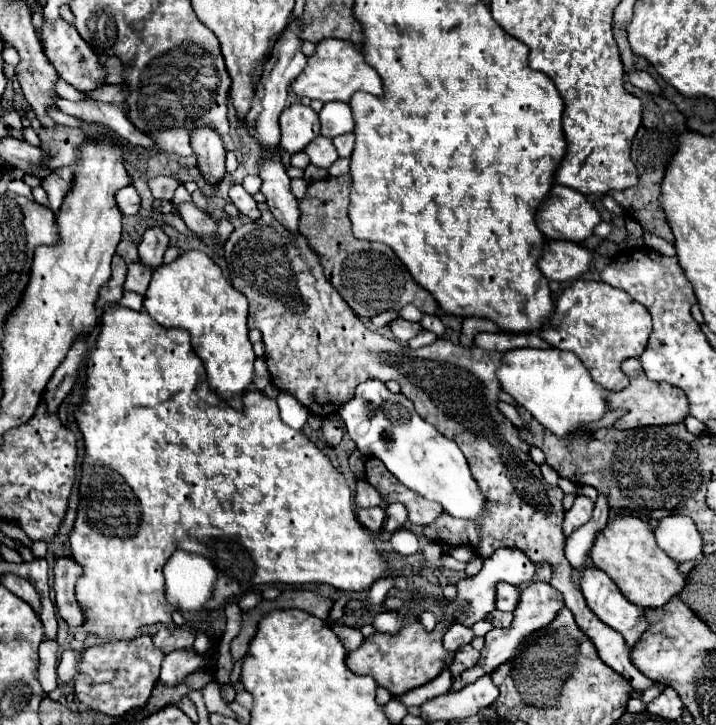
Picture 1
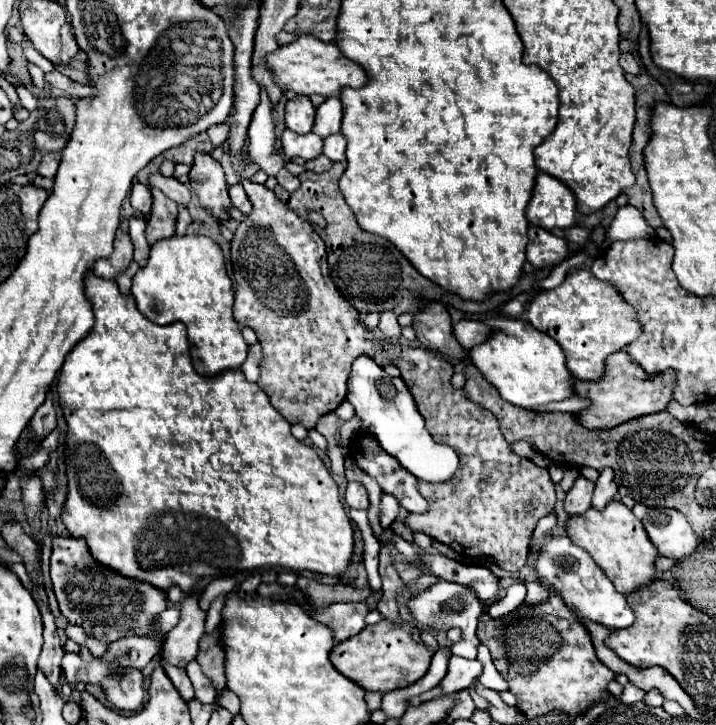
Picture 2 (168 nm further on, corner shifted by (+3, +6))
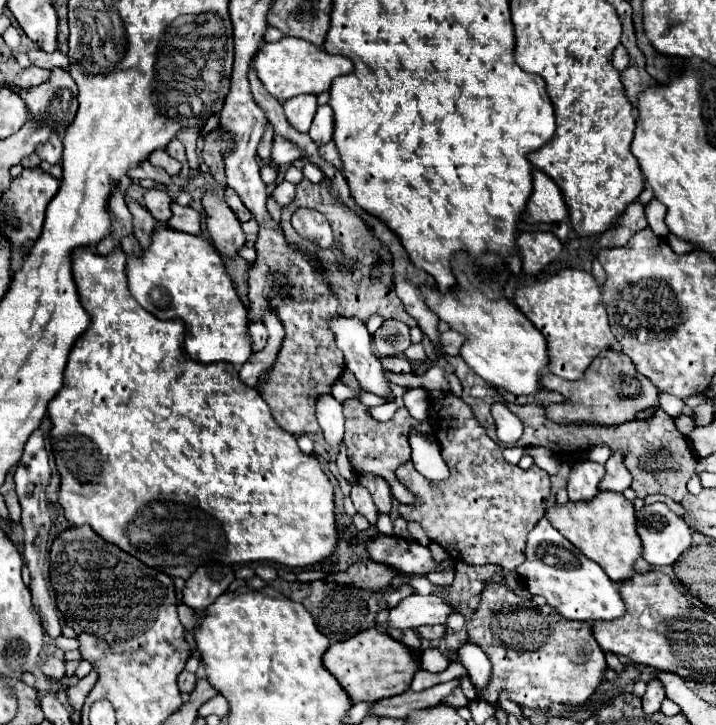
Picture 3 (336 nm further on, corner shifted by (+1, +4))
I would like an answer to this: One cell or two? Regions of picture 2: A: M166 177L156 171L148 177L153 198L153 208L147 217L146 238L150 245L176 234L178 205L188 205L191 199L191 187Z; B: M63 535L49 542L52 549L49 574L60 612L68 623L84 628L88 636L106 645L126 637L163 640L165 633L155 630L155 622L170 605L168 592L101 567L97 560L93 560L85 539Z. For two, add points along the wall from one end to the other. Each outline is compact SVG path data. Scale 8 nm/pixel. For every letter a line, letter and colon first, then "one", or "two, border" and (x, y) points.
A: two, border (151, 188), (156, 187), (177, 205)
B: one

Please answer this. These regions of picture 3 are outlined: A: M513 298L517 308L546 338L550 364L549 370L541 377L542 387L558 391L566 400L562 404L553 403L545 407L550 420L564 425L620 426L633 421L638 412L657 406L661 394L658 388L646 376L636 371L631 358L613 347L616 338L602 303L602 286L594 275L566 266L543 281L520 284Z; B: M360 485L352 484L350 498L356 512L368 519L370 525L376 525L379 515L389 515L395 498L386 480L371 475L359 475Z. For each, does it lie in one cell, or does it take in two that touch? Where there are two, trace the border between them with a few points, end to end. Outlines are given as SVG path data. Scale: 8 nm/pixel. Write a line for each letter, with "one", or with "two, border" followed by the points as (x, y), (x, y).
A: two, border (612, 347), (604, 349), (591, 362), (584, 375), (579, 379), (566, 380), (549, 370)
B: two, border (360, 485), (363, 485), (371, 495), (373, 504), (379, 514)

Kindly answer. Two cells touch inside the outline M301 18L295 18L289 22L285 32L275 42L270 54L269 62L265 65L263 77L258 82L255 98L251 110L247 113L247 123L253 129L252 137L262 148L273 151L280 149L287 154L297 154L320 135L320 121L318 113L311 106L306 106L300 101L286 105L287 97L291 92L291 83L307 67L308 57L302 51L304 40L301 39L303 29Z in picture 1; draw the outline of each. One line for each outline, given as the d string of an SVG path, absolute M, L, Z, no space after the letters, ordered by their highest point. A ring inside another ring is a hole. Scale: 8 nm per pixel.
M295 18L289 22L285 32L275 42L270 54L269 62L265 65L263 77L258 82L255 98L251 105L251 110L247 113L247 123L253 129L252 137L262 148L277 150L280 142L279 115L286 108L287 97L291 92L291 83L307 67L308 57L302 51L304 40L301 39L303 29L301 18Z
M300 101L286 105L279 115L280 142L277 149L287 154L297 154L320 135L318 113Z

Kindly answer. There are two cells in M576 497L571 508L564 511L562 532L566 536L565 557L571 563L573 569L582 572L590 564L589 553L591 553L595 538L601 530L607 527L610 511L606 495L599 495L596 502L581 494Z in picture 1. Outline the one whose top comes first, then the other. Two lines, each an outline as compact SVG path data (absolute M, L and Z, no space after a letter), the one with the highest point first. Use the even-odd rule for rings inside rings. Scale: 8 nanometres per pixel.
M577 495L571 508L564 511L564 520L562 522L562 532L569 537L577 528L587 524L591 520L594 510L594 501L584 495Z
M599 495L594 502L591 520L566 537L565 557L573 569L582 572L586 566L589 566L589 553L599 532L607 527L609 512L606 495Z

